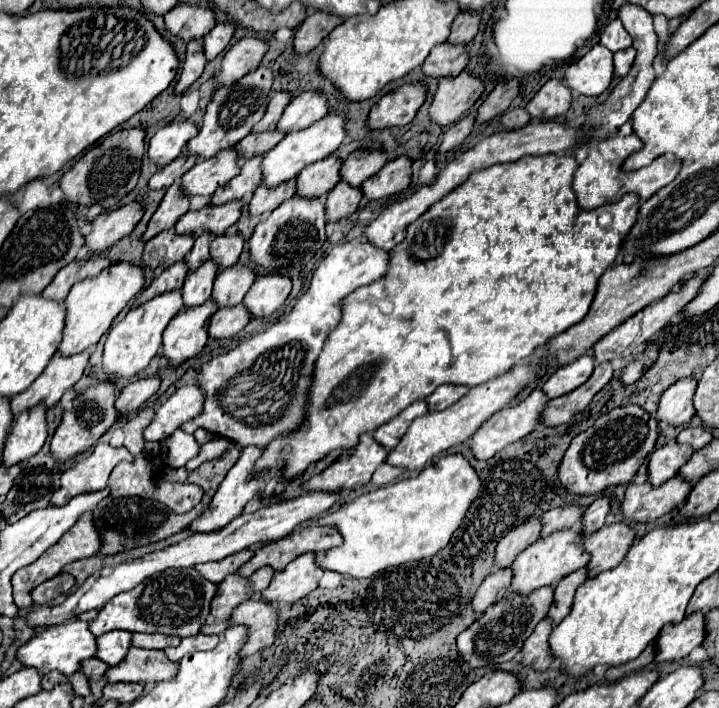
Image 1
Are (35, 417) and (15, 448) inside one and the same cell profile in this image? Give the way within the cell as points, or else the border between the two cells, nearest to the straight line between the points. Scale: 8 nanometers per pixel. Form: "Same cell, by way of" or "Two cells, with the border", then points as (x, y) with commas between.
Same cell, by way of (29, 444)

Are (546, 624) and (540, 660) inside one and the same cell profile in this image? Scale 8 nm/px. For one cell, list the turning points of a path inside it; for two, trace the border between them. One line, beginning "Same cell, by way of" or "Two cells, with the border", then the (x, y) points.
Same cell, by way of (540, 642)

